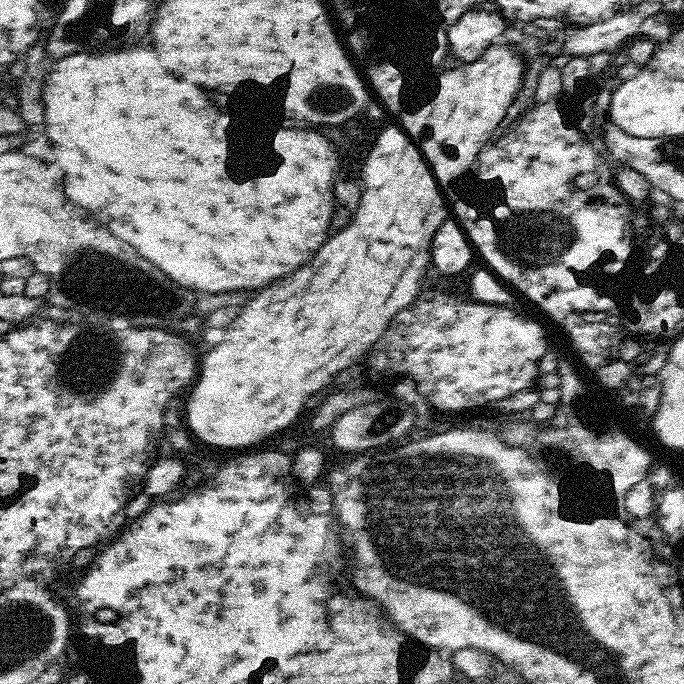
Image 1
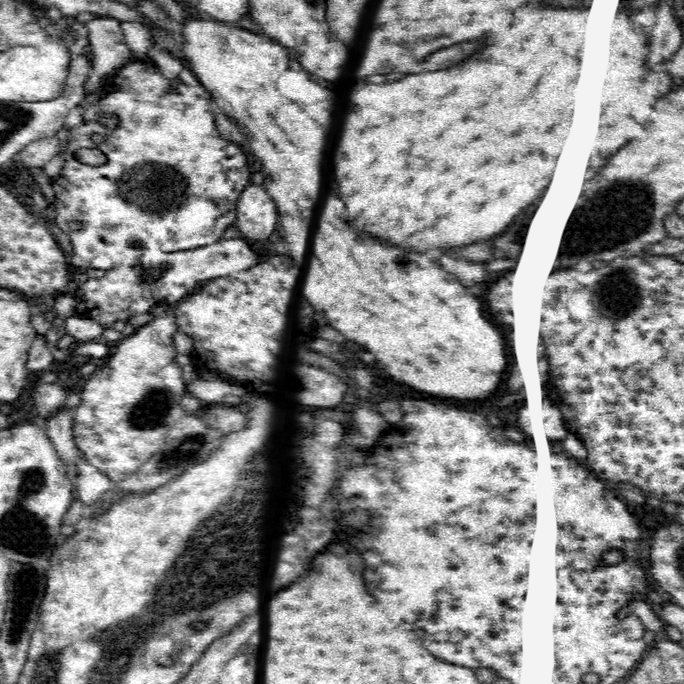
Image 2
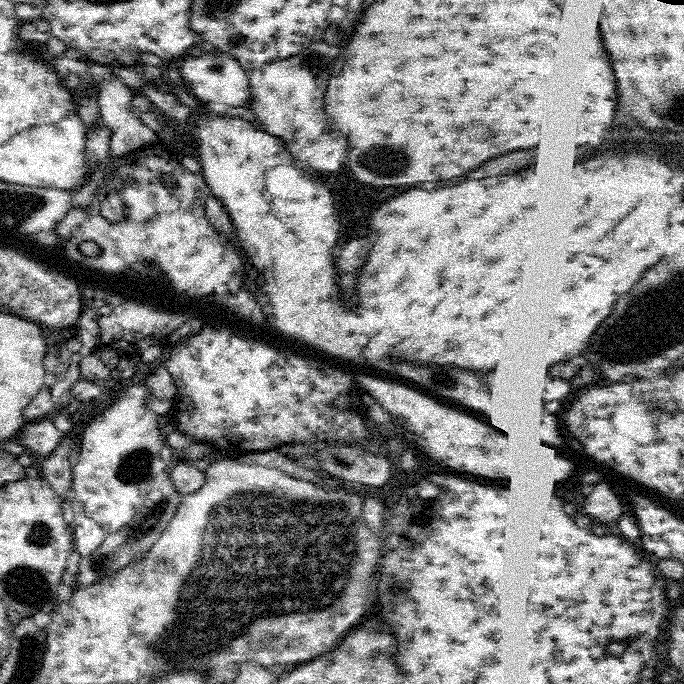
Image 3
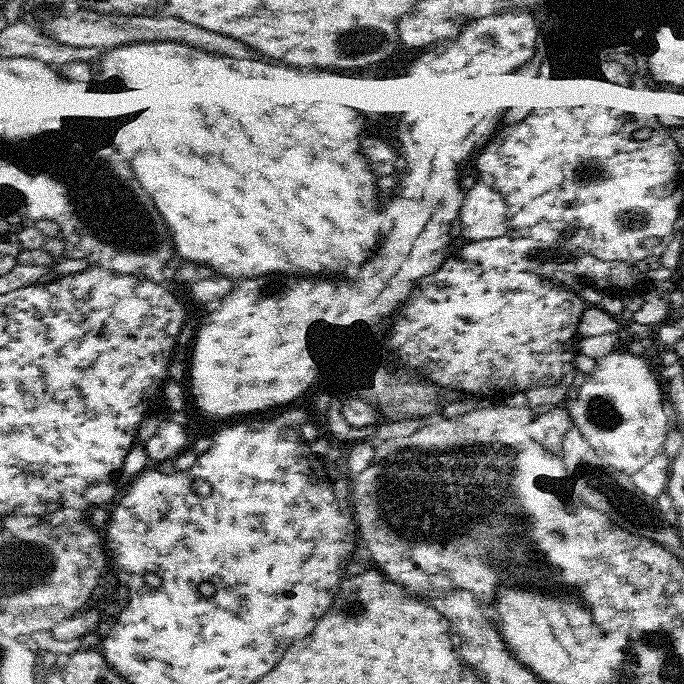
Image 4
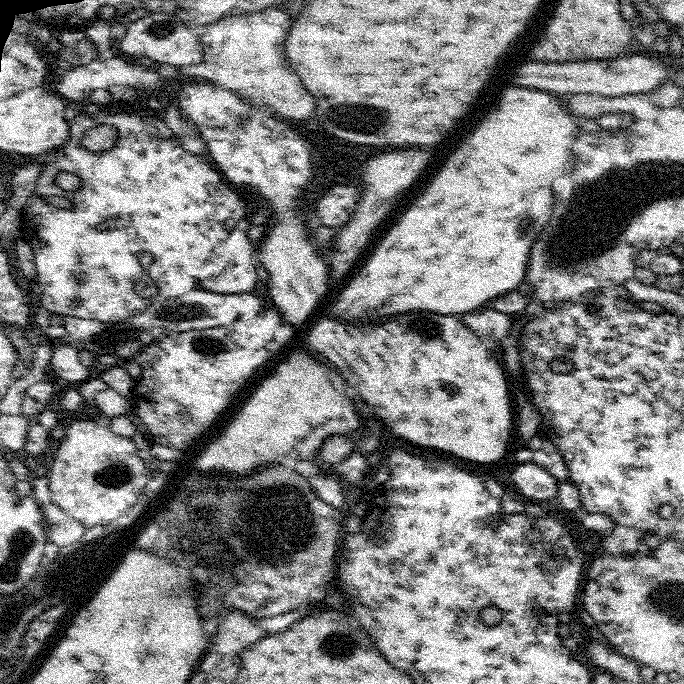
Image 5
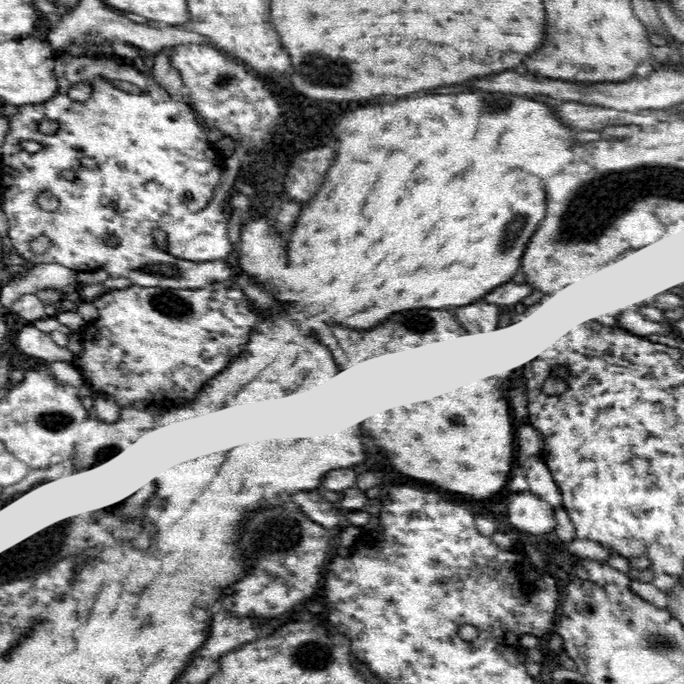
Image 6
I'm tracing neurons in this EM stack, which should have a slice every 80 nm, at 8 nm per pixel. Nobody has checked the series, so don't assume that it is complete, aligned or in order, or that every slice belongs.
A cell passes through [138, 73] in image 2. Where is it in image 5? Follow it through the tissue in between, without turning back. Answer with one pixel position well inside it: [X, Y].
[149, 196]

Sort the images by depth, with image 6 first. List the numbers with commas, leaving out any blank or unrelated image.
6, 5, 4, 3, 2, 1

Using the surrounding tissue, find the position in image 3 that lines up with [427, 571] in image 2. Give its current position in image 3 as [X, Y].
[461, 642]

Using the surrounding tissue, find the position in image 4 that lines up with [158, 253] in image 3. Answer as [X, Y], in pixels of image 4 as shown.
[576, 149]

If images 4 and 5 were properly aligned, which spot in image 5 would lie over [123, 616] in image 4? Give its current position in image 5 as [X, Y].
[573, 649]

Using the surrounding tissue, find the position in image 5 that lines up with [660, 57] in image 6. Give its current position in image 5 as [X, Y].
[644, 38]

